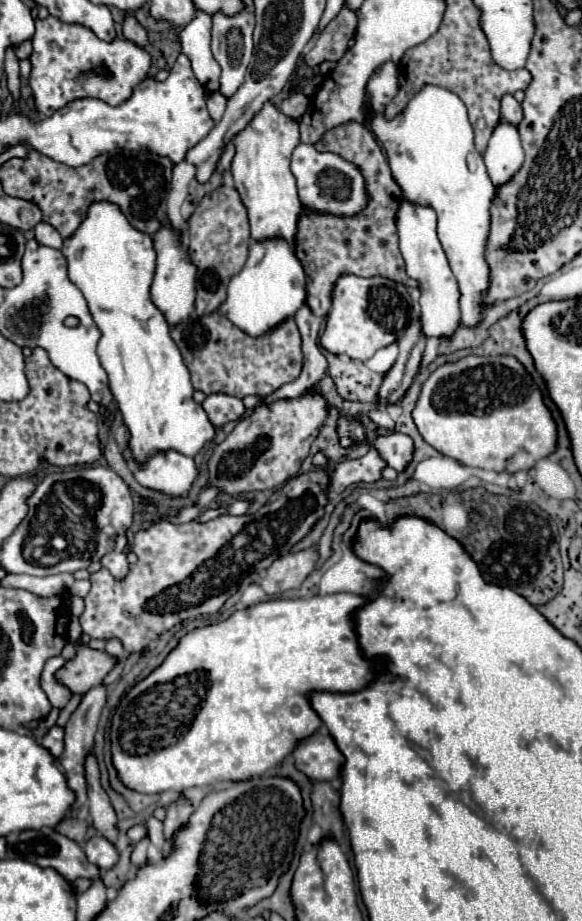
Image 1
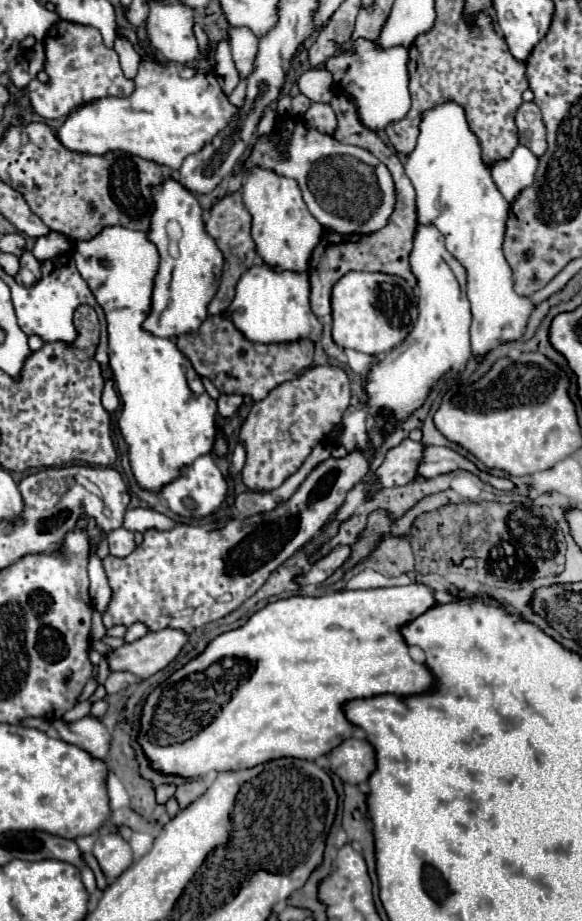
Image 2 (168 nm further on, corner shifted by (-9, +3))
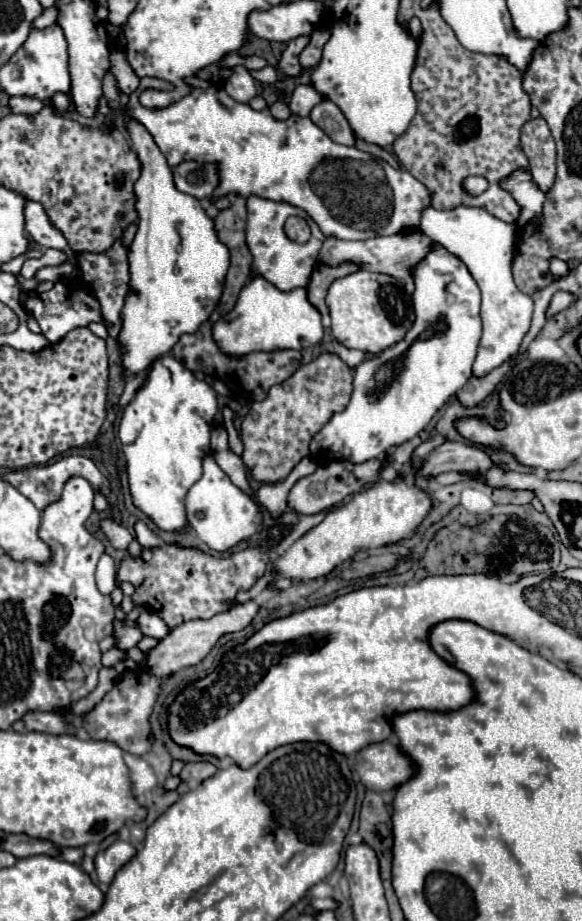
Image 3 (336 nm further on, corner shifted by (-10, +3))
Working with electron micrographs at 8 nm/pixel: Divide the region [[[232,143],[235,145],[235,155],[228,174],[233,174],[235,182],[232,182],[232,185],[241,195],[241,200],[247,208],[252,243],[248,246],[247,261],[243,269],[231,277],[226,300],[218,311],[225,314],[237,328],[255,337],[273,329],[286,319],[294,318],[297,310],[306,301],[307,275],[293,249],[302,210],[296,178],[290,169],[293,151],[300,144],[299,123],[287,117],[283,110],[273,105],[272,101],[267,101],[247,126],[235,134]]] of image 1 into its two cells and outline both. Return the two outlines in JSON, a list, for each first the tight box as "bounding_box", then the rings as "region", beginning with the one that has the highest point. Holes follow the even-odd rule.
[{"bounding_box":[228,101,302,247],"region":[[[267,101],[247,126],[235,134],[232,143],[235,155],[228,174],[233,174],[235,182],[232,185],[247,208],[252,241],[281,237],[294,247],[302,210],[296,178],[290,169],[293,151],[300,144],[298,121],[287,117],[272,101]]]},{"bounding_box":[218,237,306,337],"region":[[[281,237],[254,240],[248,246],[243,269],[231,277],[226,300],[218,311],[225,314],[237,328],[255,337],[295,317],[306,301],[306,282],[304,268],[287,240]]]}]

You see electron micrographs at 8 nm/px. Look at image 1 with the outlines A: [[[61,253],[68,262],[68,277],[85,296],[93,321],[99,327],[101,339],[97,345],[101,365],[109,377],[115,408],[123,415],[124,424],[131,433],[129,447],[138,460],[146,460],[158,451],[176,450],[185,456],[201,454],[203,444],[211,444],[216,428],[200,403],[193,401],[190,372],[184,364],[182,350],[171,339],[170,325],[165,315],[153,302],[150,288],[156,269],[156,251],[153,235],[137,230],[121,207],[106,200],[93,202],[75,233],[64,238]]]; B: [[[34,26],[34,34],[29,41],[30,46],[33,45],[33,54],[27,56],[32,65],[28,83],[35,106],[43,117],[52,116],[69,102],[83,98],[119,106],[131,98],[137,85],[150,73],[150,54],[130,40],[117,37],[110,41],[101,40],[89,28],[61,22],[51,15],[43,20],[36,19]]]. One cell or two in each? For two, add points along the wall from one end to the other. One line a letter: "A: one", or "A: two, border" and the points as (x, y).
A: one
B: one

